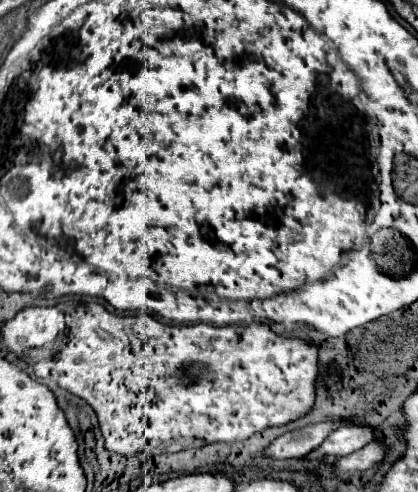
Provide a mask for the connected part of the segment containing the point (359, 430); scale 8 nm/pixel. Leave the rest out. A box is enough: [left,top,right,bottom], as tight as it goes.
[306,426,376,458]

